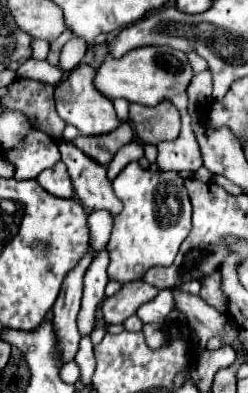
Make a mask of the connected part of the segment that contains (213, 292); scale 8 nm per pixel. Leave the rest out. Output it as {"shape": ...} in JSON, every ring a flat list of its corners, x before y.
{"shape":[[215,271,201,279,201,293,199,293,211,307,225,315,227,311,227,297,221,291,221,271]]}

